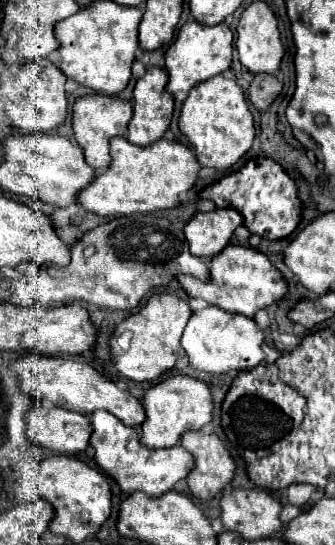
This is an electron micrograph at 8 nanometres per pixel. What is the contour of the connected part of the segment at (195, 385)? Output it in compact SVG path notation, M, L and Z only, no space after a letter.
M168 376L166 380L152 384L144 390L142 406L146 420L140 424L140 444L148 448L170 448L176 446L186 430L200 430L212 420L212 396L204 382L190 376Z

